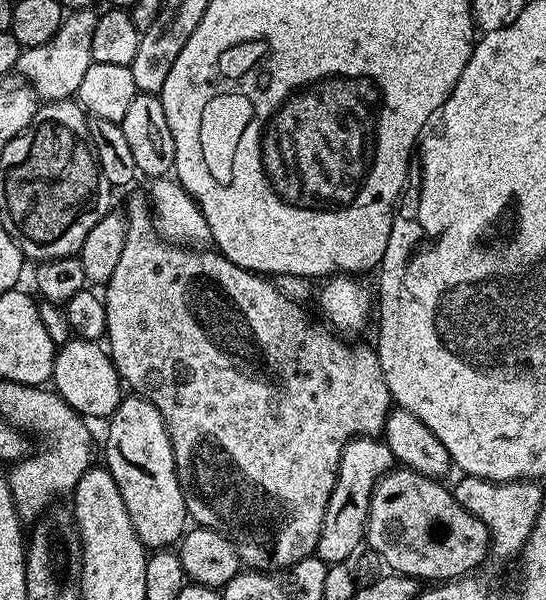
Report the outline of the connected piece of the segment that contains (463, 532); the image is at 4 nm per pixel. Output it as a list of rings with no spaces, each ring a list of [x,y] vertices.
[[[394,467],[389,470],[385,476],[379,478],[377,486],[373,489],[371,495],[371,503],[369,504],[369,524],[367,526],[367,545],[370,545],[383,560],[390,566],[388,567],[394,573],[402,573],[404,577],[415,577],[421,583],[444,583],[447,581],[456,581],[458,577],[464,577],[477,571],[477,568],[488,558],[491,553],[491,534],[487,523],[483,523],[483,519],[479,519],[475,515],[471,515],[471,511],[467,511],[453,497],[452,492],[448,488],[441,486],[440,480],[428,477],[427,475],[419,475],[413,469],[404,467]]]

